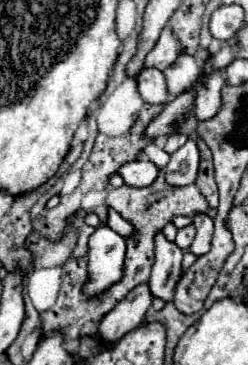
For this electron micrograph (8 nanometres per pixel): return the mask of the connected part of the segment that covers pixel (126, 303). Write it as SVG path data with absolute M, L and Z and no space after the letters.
M148 284L136 286L120 304L116 304L114 310L110 310L104 316L98 328L98 336L104 336L108 344L114 344L116 340L120 340L120 336L142 324L150 304L152 304L152 292Z

